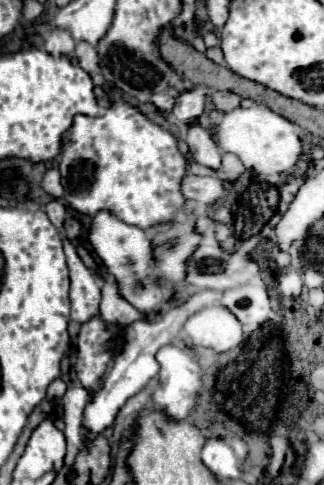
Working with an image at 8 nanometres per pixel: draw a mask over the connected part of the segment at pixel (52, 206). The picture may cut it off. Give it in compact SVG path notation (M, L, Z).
M51 200L51 202L45 206L45 212L47 212L49 220L53 222L53 226L63 232L63 224L65 224L65 206L63 206L59 200Z

